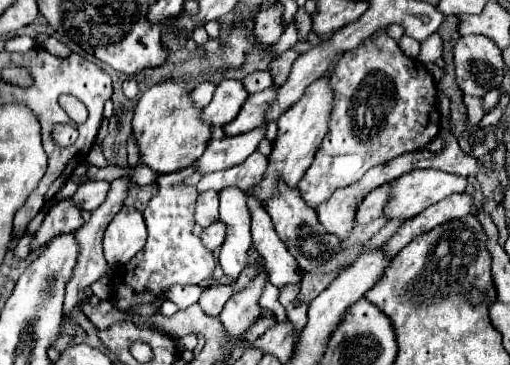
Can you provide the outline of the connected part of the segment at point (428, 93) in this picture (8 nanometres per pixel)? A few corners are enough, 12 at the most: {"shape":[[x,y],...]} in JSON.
{"shape":[[388,27],[330,77],[310,207],[438,135],[436,85]]}

